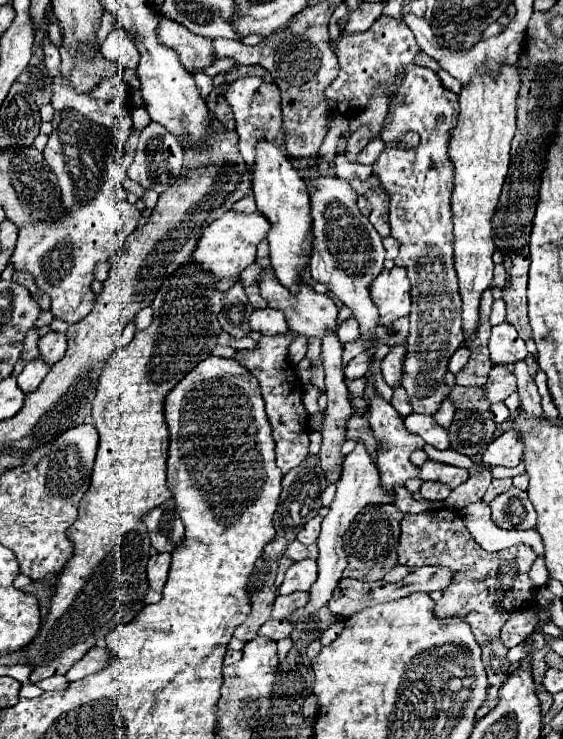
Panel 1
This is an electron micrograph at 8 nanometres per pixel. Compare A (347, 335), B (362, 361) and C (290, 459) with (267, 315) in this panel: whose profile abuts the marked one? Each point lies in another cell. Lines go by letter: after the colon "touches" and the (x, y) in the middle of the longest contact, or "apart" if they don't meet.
A: apart
B: apart
C: touches (276, 334)

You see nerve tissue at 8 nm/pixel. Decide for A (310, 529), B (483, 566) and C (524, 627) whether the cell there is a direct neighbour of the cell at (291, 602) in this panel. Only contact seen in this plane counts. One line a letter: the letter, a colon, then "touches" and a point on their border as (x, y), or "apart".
A: apart
B: apart
C: apart

